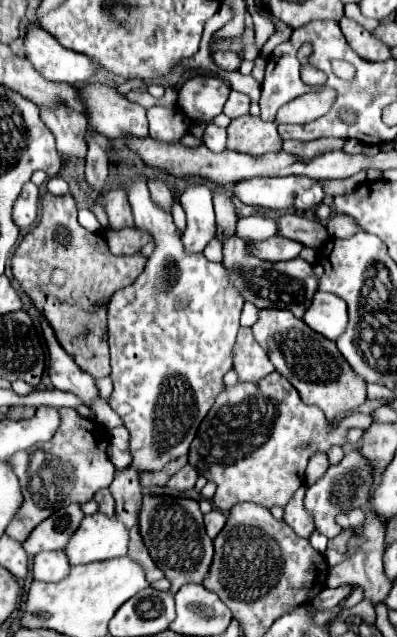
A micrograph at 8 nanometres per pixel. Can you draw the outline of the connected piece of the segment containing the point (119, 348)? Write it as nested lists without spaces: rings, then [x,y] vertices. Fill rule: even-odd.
[[[142,174],[138,176],[140,178],[134,180],[128,188],[128,198],[134,210],[134,224],[152,236],[154,252],[152,256],[148,256],[146,268],[136,278],[136,282],[128,288],[118,290],[108,306],[106,340],[110,346],[112,364],[110,378],[114,382],[114,392],[108,402],[110,408],[122,418],[122,424],[130,434],[130,468],[136,468],[136,472],[158,472],[168,462],[188,452],[188,446],[194,440],[202,418],[212,408],[216,396],[224,390],[222,378],[234,364],[232,348],[236,342],[238,320],[244,300],[240,292],[230,284],[222,264],[206,260],[204,254],[190,256],[184,252],[172,216],[152,202],[146,180],[142,178]],[[156,380],[168,380],[168,388],[164,388],[164,384],[156,384]],[[164,392],[168,392],[168,416],[152,416]]]

